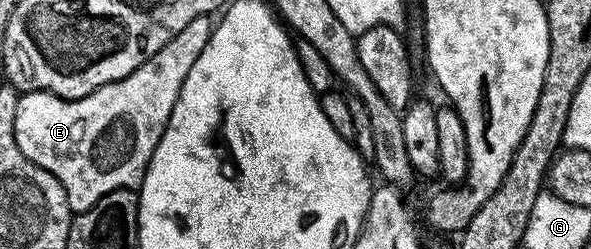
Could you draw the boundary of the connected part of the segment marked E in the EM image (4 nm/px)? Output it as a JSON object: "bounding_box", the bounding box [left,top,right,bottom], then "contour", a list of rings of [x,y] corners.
{"bounding_box":[16,16,212,213],"contour":[[[209,16],[192,19],[180,35],[176,35],[152,59],[148,59],[132,75],[122,81],[113,81],[87,97],[69,101],[54,93],[23,92],[16,103],[16,143],[20,151],[32,163],[36,163],[44,171],[48,171],[60,182],[66,192],[66,198],[74,213],[82,213],[92,207],[104,195],[117,189],[137,190],[141,186],[146,165],[156,151],[156,143],[166,130],[168,119],[172,115],[172,107],[180,95],[180,87],[184,87],[184,79],[188,79],[188,71],[192,71],[192,63],[200,59],[200,51],[210,38],[212,21]]]}

